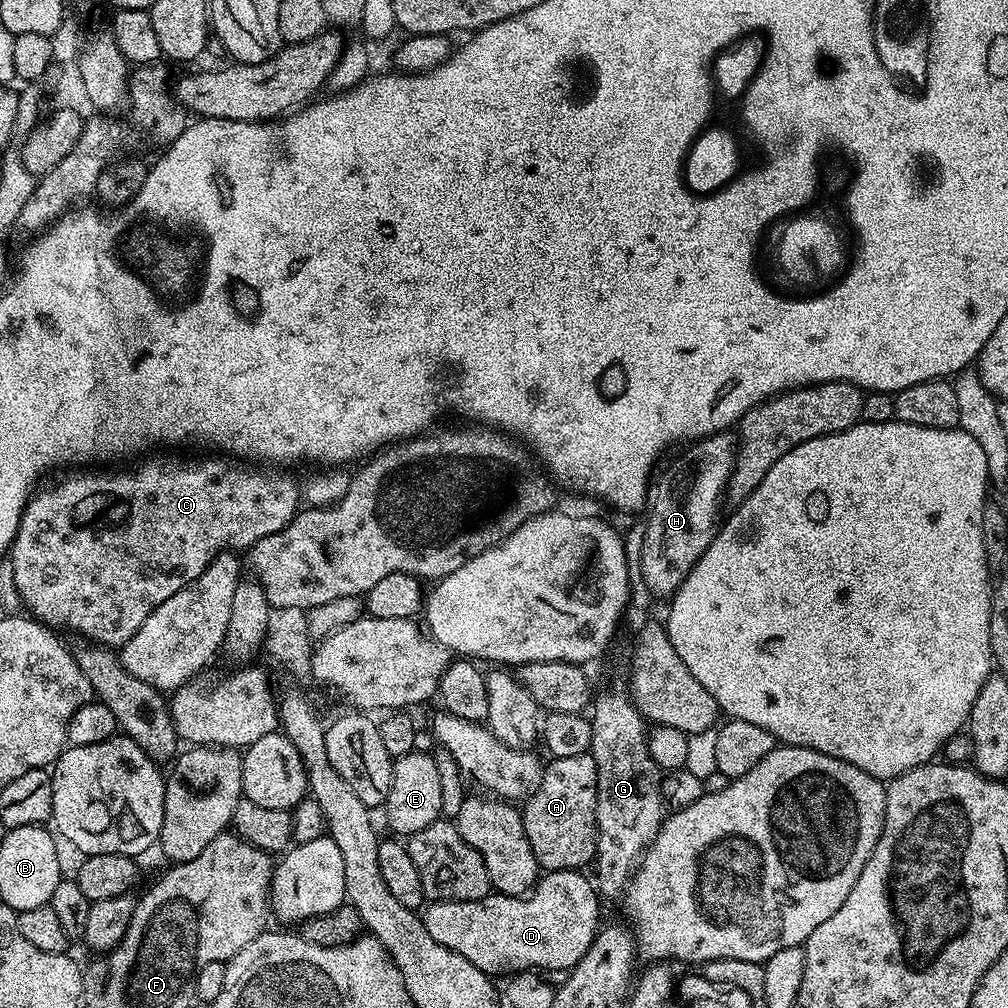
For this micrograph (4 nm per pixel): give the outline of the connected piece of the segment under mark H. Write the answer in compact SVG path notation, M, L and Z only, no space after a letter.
M731 431L716 432L712 436L695 441L692 448L685 454L684 460L676 460L654 484L654 495L647 509L648 520L643 521L644 537L642 538L642 554L640 555L640 569L646 586L651 590L653 597L671 598L686 582L690 570L706 554L710 542L718 531L720 516L720 496L727 493L728 482L732 479L732 470L736 467L736 453L738 448L737 437L732 437Z

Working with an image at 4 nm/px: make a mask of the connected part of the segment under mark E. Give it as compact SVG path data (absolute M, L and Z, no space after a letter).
M414 750L410 754L402 754L392 761L392 777L390 778L390 794L382 806L382 812L388 815L388 824L395 835L407 838L418 834L418 830L426 830L435 820L441 819L444 808L444 776L440 773L440 764L428 750Z

